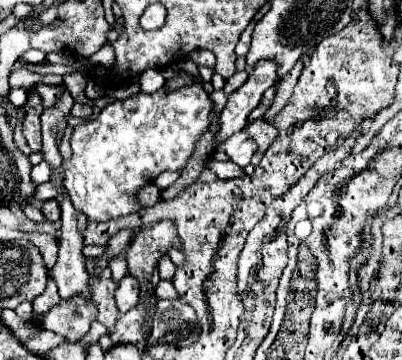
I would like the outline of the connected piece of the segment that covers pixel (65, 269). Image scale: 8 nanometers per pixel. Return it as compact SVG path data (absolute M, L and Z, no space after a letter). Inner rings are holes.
M66 190L60 196L60 208L62 208L62 218L60 218L60 250L58 250L58 262L52 268L52 278L58 284L60 298L68 300L72 294L86 294L90 296L90 286L88 286L88 272L82 256L82 238L88 220L82 218L70 206L70 200L66 198Z

